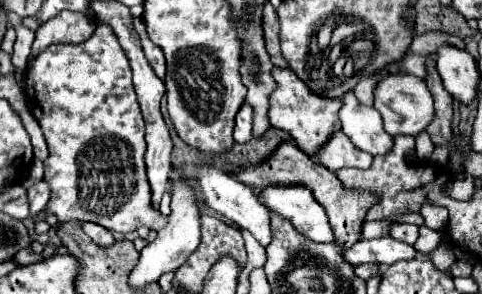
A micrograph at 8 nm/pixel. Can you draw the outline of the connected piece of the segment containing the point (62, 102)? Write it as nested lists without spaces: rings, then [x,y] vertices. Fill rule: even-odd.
[[[99,23],[95,33],[81,45],[51,45],[39,53],[25,69],[23,89],[29,111],[39,121],[49,145],[49,157],[43,161],[45,181],[51,187],[47,209],[57,215],[59,223],[91,221],[117,233],[129,233],[141,225],[159,231],[167,223],[167,217],[151,207],[151,189],[143,163],[145,123],[131,83],[129,59],[109,25]]]

